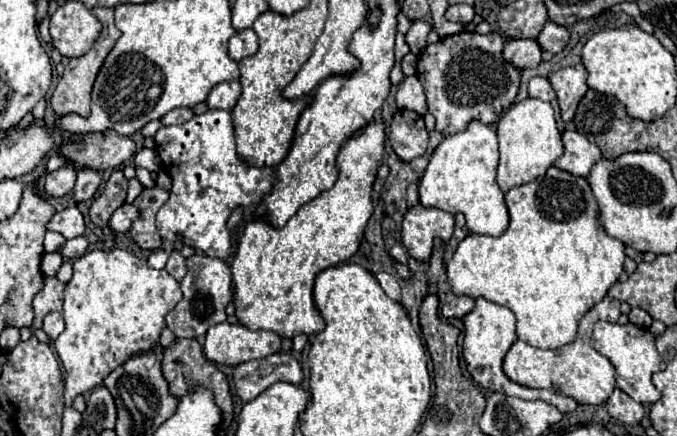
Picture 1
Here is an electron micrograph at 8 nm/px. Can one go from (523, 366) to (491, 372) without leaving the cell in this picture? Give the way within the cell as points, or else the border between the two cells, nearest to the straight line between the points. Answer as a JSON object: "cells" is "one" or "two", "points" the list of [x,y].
{"cells":"two","points":[[518,340],[511,345],[503,359],[502,368],[505,375],[511,381],[519,383],[519,385],[555,391],[555,393],[571,397],[578,404]]}

